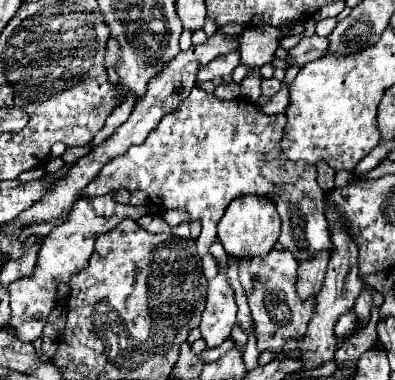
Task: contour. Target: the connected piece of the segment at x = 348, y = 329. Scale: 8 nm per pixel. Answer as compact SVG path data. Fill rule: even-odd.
M349 311L343 317L339 317L339 321L335 325L335 335L339 341L343 341L343 339L351 337L355 333L355 329L357 329L357 317L353 311Z

